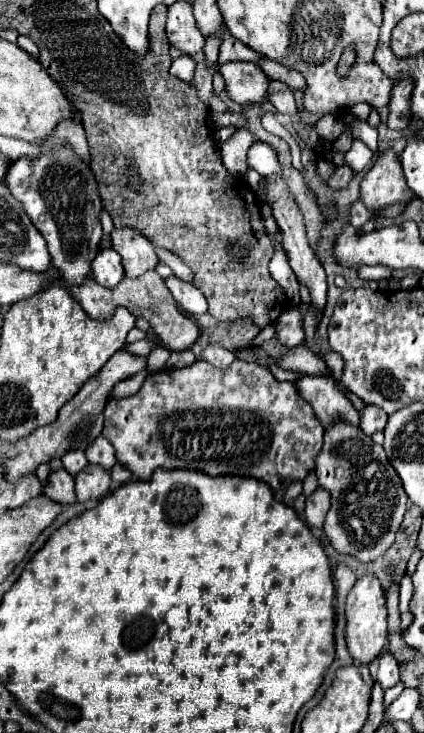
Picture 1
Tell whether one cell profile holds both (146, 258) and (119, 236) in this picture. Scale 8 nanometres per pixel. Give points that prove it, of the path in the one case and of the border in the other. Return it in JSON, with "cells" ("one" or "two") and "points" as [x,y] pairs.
{"cells":"one","points":[[135,246]]}

